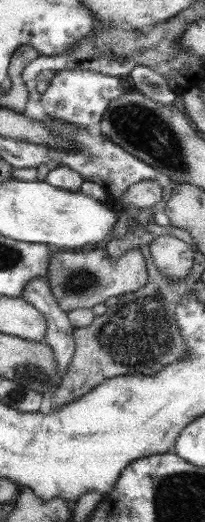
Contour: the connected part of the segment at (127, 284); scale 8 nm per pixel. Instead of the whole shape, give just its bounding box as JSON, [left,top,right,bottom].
[46,249,147,311]

